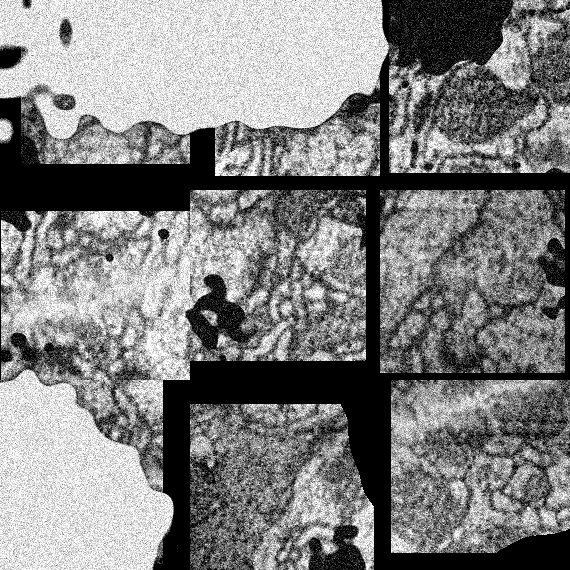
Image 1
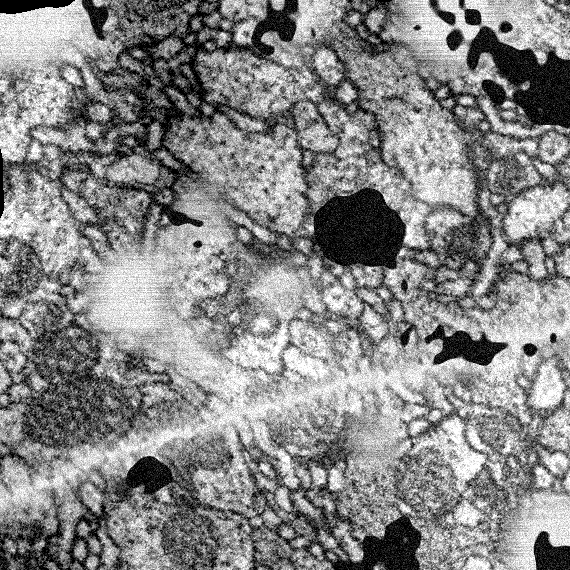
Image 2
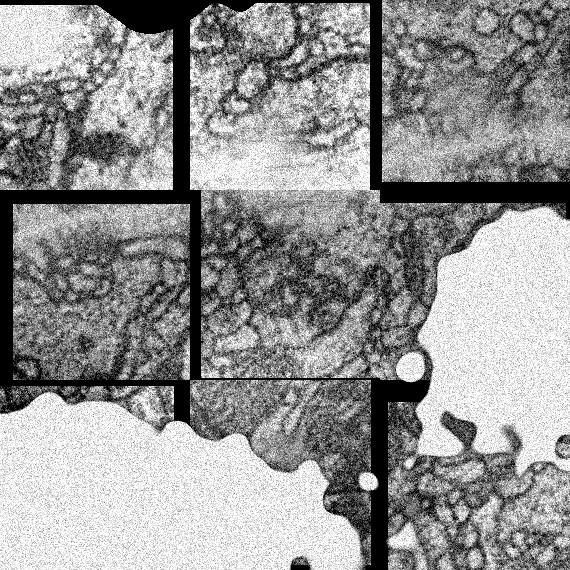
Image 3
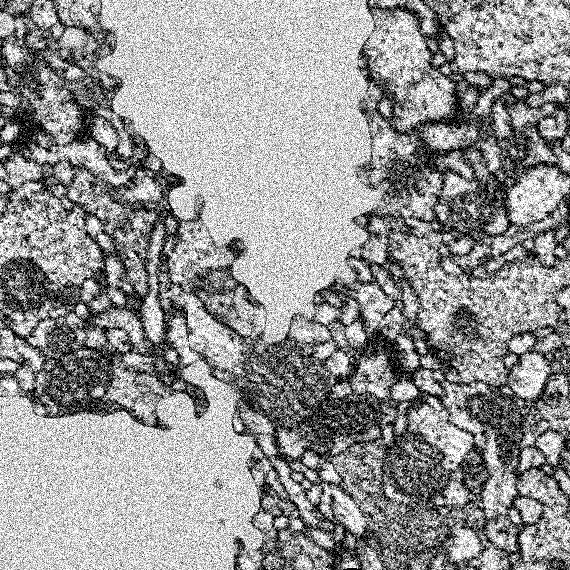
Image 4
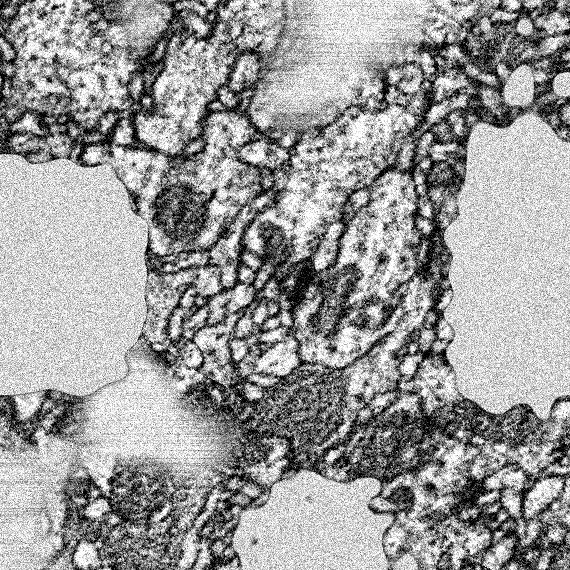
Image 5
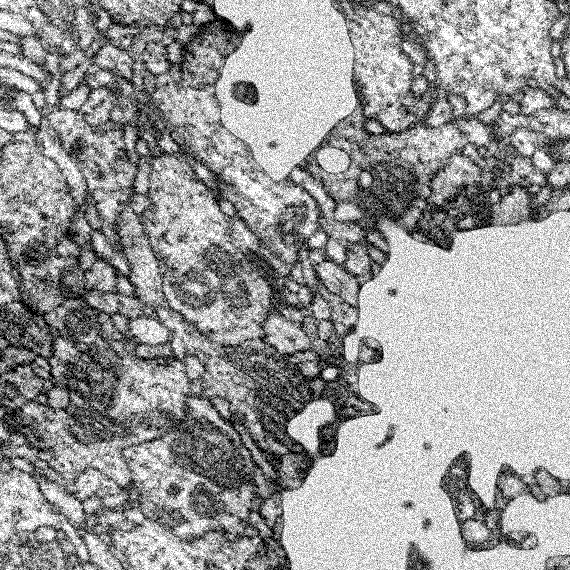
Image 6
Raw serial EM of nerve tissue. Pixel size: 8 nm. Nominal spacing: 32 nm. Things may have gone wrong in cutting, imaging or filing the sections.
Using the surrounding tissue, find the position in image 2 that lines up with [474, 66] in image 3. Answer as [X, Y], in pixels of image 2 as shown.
[118, 64]

